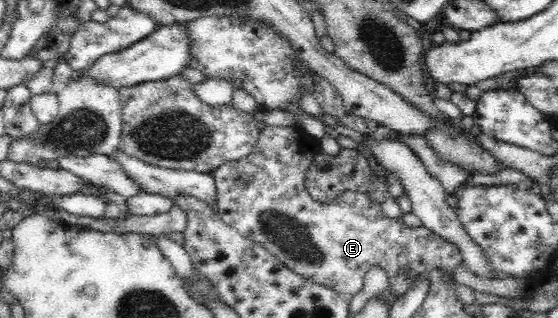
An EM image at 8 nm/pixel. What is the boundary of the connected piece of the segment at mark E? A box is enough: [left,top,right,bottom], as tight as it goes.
[211,126,462,297]

